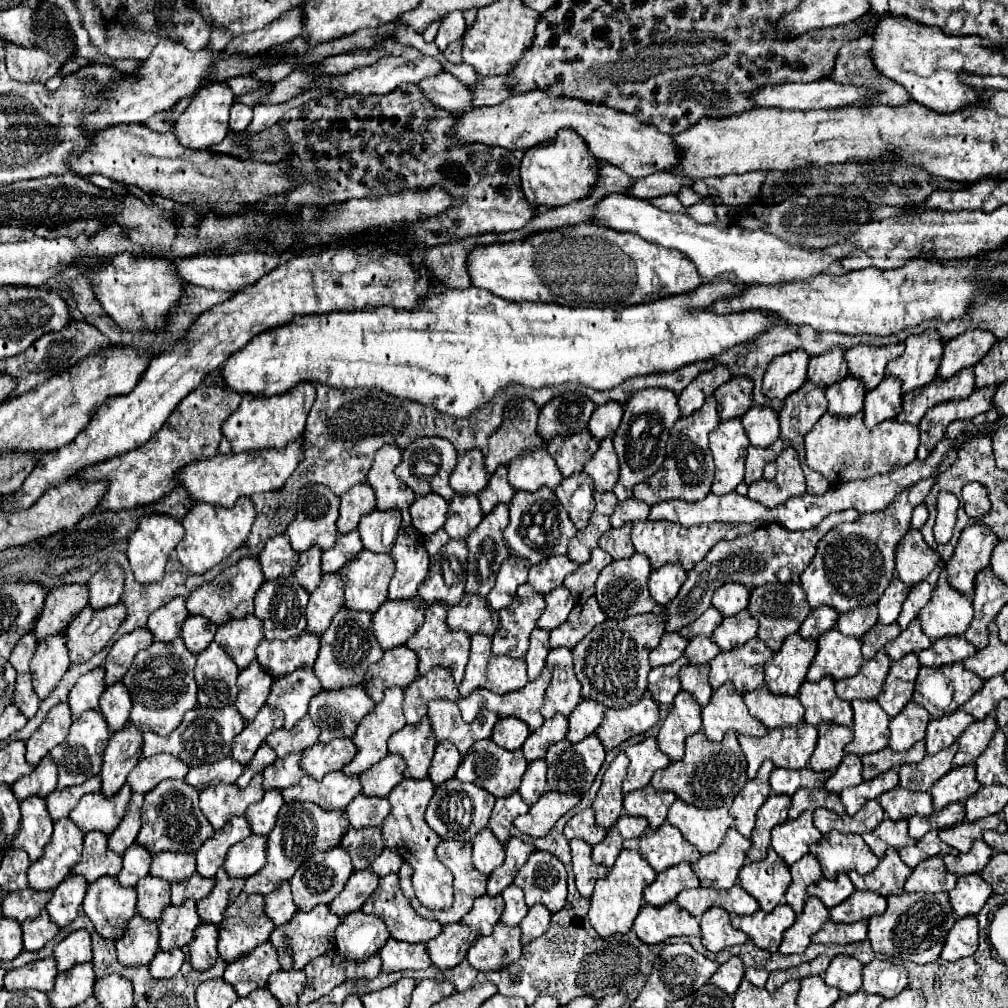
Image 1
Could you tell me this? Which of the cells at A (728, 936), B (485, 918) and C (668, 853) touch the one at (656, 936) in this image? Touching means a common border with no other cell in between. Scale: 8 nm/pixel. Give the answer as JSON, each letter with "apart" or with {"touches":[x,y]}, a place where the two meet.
{"A":{"touches":[699,927]},"B":"apart","C":"apart"}

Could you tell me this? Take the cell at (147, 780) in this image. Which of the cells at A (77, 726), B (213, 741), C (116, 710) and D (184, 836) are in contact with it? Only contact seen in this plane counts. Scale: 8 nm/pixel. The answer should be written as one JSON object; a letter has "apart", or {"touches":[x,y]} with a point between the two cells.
{"A":"apart","B":{"touches":[171,755]},"C":"apart","D":{"touches":[162,781]}}

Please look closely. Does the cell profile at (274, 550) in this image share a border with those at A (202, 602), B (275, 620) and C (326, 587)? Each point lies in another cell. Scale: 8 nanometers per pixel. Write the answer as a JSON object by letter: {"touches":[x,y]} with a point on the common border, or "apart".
{"A":{"touches":[261,568]},"B":{"touches":[278,577]},"C":"apart"}

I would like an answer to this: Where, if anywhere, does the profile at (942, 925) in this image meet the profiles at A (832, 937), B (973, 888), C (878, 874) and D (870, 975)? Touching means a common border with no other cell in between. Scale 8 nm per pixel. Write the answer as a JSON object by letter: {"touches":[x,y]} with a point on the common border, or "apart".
{"A":{"touches":[866,929]},"B":{"touches":[951,906]},"C":{"touches":[895,894]},"D":{"touches":[894,961]}}

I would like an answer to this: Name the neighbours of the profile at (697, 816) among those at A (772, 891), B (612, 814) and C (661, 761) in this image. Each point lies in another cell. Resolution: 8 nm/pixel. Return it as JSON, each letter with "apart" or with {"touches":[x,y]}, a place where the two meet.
{"A":"apart","B":"apart","C":"apart"}

